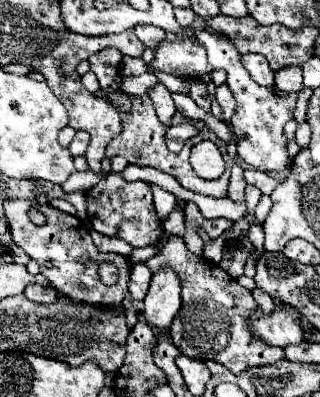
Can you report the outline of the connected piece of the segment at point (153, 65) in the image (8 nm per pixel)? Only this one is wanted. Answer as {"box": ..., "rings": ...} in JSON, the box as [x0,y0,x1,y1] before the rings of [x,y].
{"box":[147,38,213,78],"rings":[[[189,38],[183,40],[163,40],[155,48],[155,58],[147,64],[149,72],[165,72],[165,74],[183,74],[201,78],[203,74],[213,72],[213,66],[207,62],[205,48]]]}

